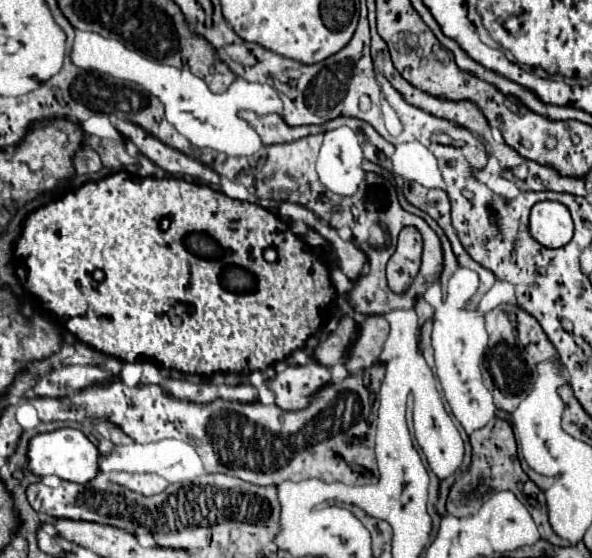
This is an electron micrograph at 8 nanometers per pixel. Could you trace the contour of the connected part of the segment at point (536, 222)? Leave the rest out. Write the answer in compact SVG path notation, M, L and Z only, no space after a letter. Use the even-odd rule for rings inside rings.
M542 201L532 207L530 235L548 249L564 247L574 235L574 225L568 209L556 201Z

